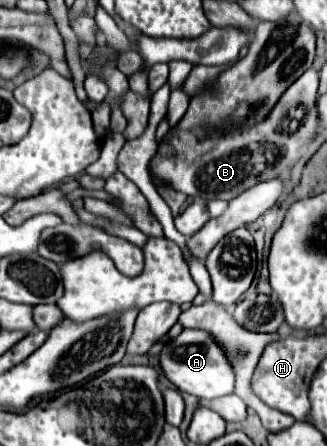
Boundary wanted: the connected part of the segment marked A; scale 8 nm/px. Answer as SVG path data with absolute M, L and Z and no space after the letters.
M185 329L179 337L165 343L165 347L159 353L159 365L165 373L165 377L181 391L191 393L201 399L215 399L221 395L233 393L235 375L229 367L229 361L225 359L225 353L221 347L213 343L213 337L205 331L197 329Z

